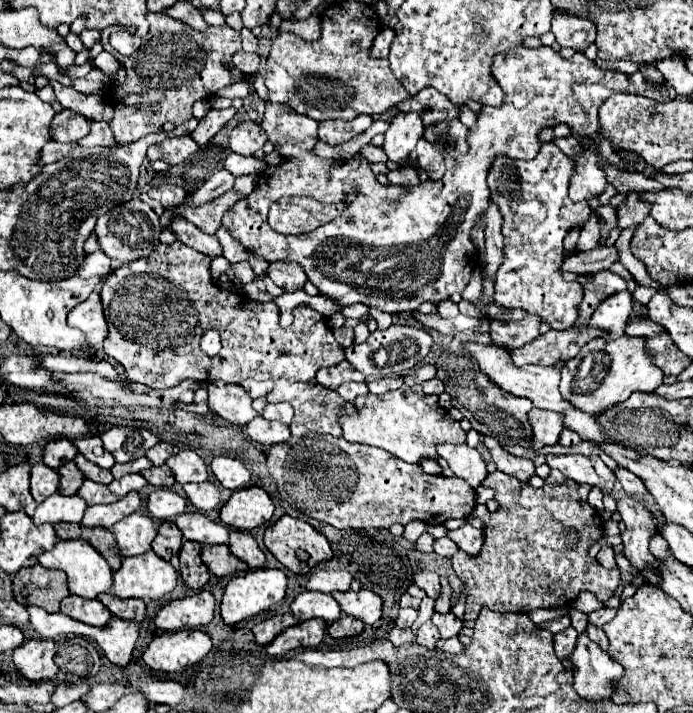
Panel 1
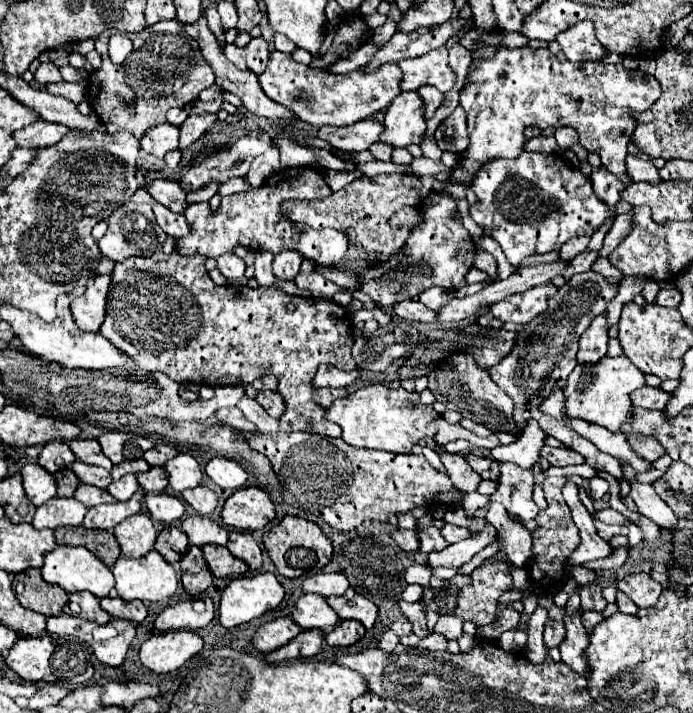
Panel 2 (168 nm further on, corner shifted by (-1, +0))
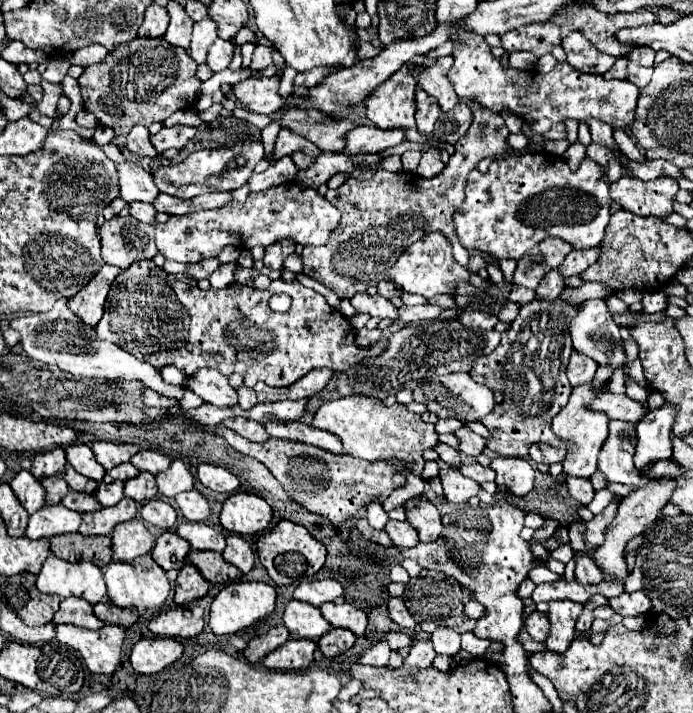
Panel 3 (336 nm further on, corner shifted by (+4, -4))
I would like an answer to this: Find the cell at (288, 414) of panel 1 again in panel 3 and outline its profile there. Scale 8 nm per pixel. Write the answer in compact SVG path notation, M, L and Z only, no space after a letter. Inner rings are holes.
M246 386L238 388L238 396L240 396L238 404L242 410L250 410L250 406L256 404L256 392L252 388L246 388Z

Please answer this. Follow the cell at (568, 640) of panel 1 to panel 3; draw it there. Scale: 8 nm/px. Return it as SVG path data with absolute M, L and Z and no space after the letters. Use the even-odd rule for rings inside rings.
M534 610L526 620L526 630L536 642L544 642L544 638L548 638L548 630L550 630L550 622L548 622L546 614Z

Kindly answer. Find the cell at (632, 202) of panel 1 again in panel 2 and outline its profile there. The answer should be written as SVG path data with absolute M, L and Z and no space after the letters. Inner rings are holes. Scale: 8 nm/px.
M627 212L627 214L619 214L619 216L615 218L615 222L613 222L611 230L607 232L607 236L605 236L605 240L603 240L603 246L601 246L601 250L599 250L599 256L601 256L601 258L603 258L603 256L609 256L609 254L619 246L619 242L629 234L631 224L633 224L631 216L633 216L633 214Z

